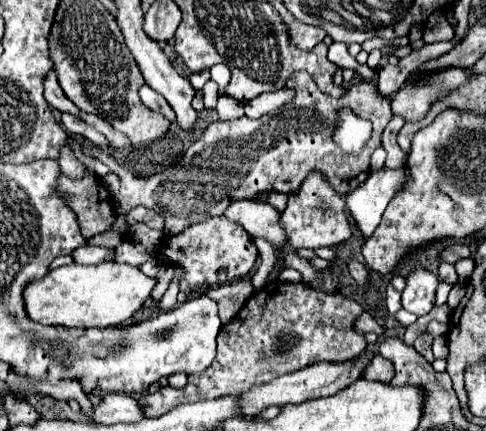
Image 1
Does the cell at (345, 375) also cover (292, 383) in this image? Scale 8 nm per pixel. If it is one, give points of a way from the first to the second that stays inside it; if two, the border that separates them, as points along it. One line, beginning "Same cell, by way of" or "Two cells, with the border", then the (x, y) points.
Same cell, by way of (345, 372), (322, 371)

